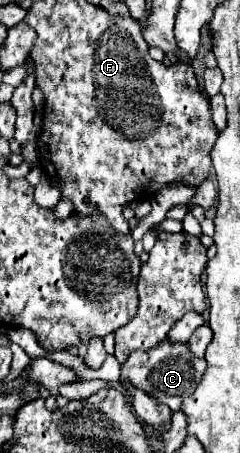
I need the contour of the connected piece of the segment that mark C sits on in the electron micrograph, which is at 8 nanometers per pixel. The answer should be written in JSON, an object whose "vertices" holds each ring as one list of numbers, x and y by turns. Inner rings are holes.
{"vertices":[[165,338,159,342,159,346,151,350,139,350,127,358,127,362,121,368,121,380,129,380,133,386,145,390,149,396,153,396,157,402,169,406,173,412,181,408,181,402,195,390,199,384,203,372,205,372,205,360,199,360,187,350,187,342,171,342]]}

